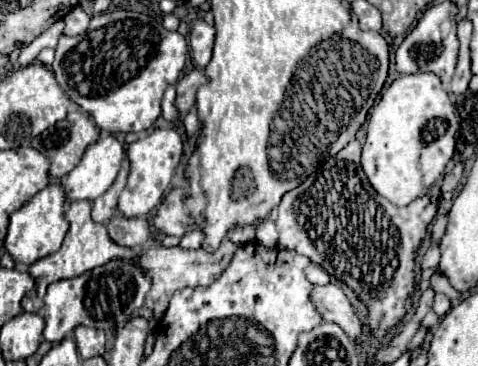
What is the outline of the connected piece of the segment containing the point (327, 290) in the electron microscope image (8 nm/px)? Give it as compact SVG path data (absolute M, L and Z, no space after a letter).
M336 283L326 285L326 287L316 285L316 289L312 291L312 301L314 301L316 309L320 309L324 321L340 325L340 329L352 339L354 345L360 341L362 321L358 319L348 297Z

